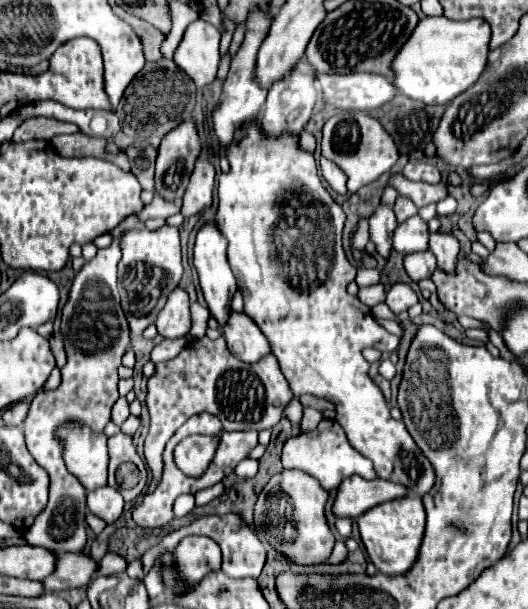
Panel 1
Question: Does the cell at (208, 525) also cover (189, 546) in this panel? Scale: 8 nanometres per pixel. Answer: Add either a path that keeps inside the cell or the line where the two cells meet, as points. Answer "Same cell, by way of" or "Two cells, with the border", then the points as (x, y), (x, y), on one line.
Two cells, with the border (170, 557), (185, 536), (208, 536), (221, 549), (222, 571)

